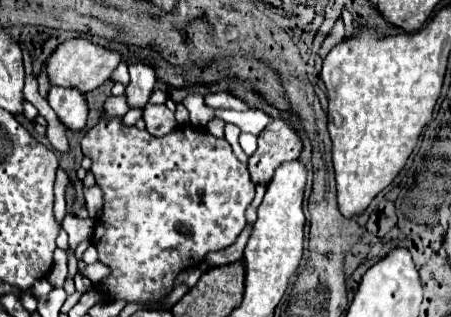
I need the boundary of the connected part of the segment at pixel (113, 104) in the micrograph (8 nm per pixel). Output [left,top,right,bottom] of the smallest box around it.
[101,95,129,119]

